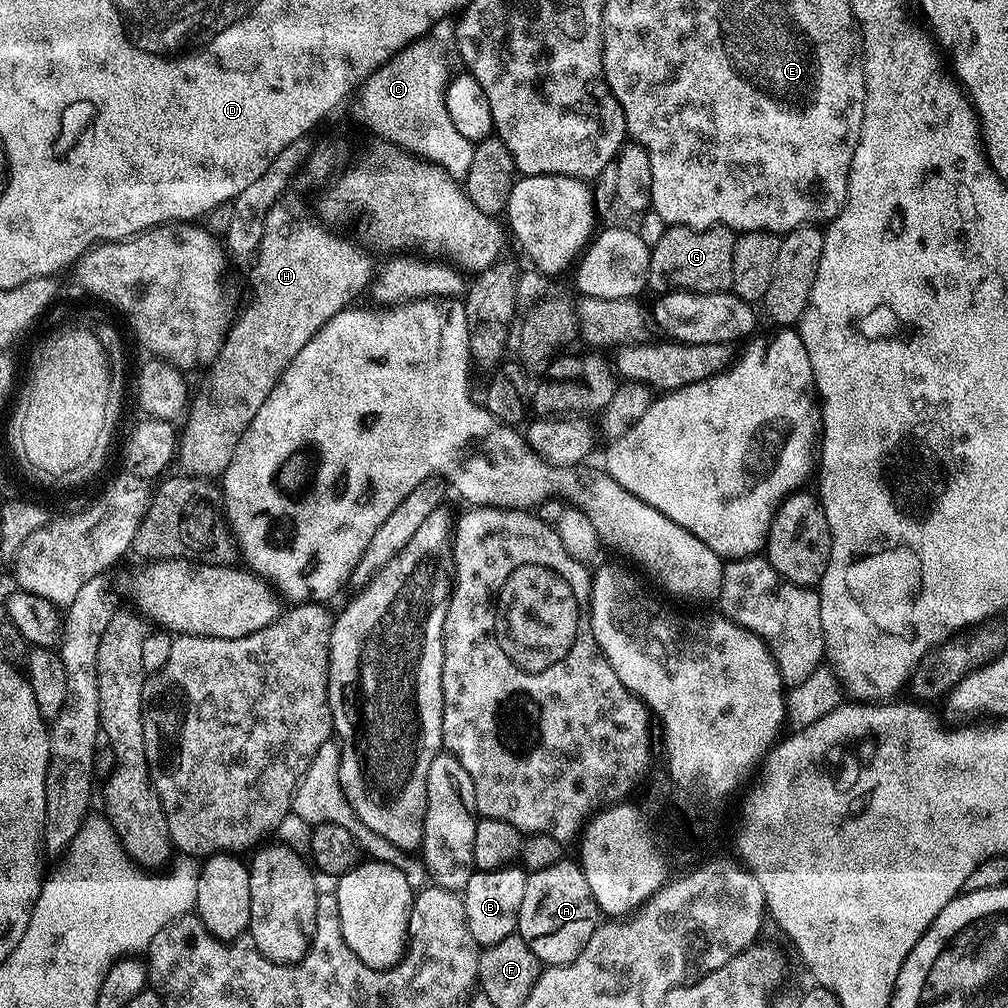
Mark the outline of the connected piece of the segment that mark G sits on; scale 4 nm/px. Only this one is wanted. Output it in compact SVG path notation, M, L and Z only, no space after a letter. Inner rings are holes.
M668 226L658 244L650 248L648 288L656 294L669 290L727 292L734 274L734 244L737 233L730 228L685 228Z

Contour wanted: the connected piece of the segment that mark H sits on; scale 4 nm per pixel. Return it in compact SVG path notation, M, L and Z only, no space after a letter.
M284 202L273 205L265 214L261 244L251 261L252 273L248 276L248 301L240 312L240 317L232 324L228 337L220 344L220 353L204 380L200 394L191 401L186 416L188 425L182 428L182 439L178 444L178 458L184 462L183 471L194 476L215 477L228 469L228 463L246 434L246 426L254 422L262 402L270 398L270 390L282 378L286 366L294 362L298 350L334 318L334 314L344 311L366 289L374 279L372 260L355 244L355 239L339 232L322 230L311 226L304 214L287 208Z

